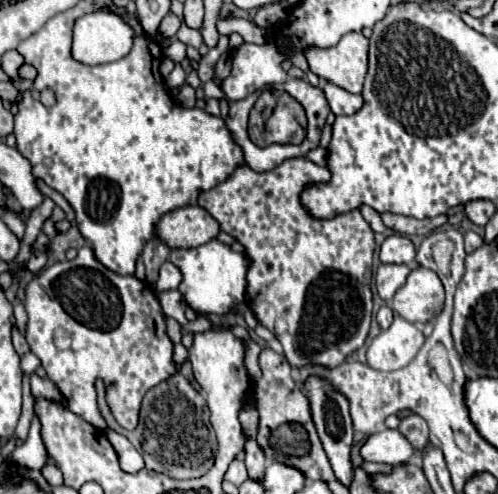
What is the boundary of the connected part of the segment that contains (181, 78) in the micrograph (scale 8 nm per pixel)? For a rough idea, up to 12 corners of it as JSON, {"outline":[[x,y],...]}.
{"outline":[[176,63],[167,76],[167,88],[181,88],[185,84],[183,68]]}

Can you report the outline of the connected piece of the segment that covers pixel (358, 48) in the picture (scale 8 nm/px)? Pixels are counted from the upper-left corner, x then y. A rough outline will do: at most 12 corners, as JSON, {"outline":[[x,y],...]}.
{"outline":[[345,34],[337,46],[309,48],[309,68],[361,94],[369,39]]}

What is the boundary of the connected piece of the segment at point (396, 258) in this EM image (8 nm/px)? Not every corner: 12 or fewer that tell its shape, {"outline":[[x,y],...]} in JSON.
{"outline":[[391,234],[381,244],[383,264],[409,264],[415,246],[407,236]]}

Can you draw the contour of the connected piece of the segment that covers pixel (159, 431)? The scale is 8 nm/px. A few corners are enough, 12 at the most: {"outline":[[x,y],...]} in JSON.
{"outline":[[179,372],[153,386],[129,438],[149,470],[199,478],[217,454],[203,396]]}

